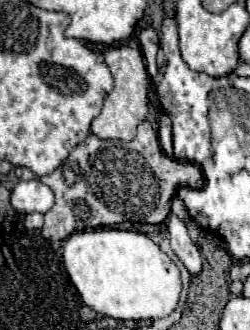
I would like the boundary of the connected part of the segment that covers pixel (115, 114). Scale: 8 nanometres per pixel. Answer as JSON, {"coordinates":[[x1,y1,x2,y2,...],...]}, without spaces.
{"coordinates":[[137,47,109,48,104,54,103,59,109,67,109,71,113,73,115,79,115,87,113,91,107,95,105,103,103,103,103,111,99,113,99,117,93,119,91,123,91,133,97,135,99,139,123,139,123,141,131,141,137,133,137,125,145,119,147,115,147,85,149,85,149,75,145,69,145,61,143,55]]}

